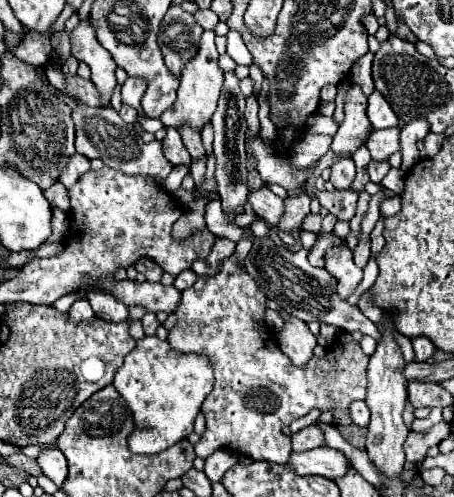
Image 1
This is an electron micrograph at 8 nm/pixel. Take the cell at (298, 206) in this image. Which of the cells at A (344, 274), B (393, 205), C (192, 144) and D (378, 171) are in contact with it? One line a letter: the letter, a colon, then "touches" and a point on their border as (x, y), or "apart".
A: apart
B: apart
C: apart
D: apart

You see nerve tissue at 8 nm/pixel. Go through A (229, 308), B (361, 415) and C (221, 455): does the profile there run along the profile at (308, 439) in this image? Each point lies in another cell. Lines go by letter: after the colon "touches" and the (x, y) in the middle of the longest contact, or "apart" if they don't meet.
A: touches (290, 444)
B: apart
C: apart

